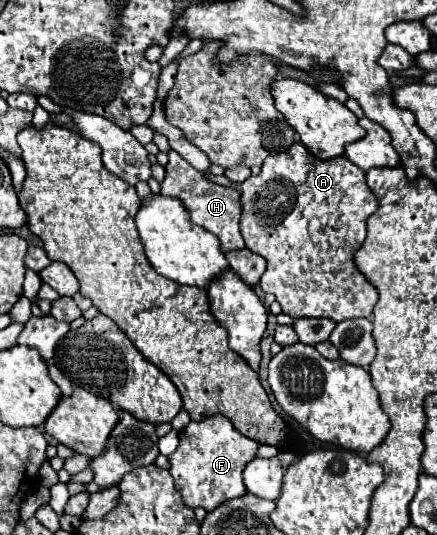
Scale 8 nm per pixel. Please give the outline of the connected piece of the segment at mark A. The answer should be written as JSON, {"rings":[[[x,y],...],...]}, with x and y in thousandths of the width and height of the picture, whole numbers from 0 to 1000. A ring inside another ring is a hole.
{"rings":[[[673,267],[645,290],[618,290],[600,305],[590,327],[572,327],[554,342],[549,361],[554,406],[549,428],[563,462],[613,488],[613,503],[595,521],[604,548],[627,548],[645,570],[645,585],[691,593],[741,593],[764,604],[815,593],[847,593],[865,563],[865,544],[833,521],[810,495],[810,473],[838,447],[838,409],[865,391],[865,376],[838,346],[833,320],[801,305],[792,293],[755,301],[719,297],[691,267]]]}

